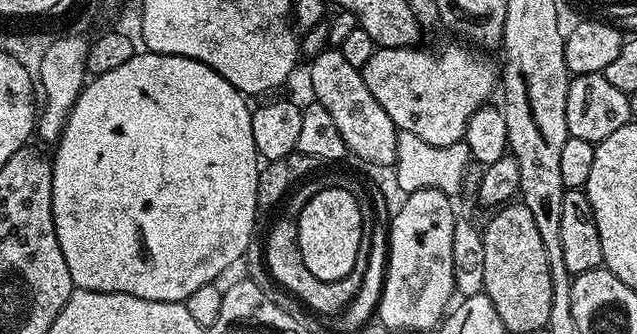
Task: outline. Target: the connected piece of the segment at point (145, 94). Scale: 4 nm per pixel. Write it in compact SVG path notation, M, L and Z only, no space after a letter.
M151 53L135 54L132 59L126 61L124 65L119 65L118 69L108 72L105 75L95 76L80 92L78 101L73 105L68 120L64 126L64 131L60 135L59 143L55 144L56 155L51 156L52 160L52 212L54 213L54 229L58 237L58 245L62 249L62 257L66 257L66 269L70 269L73 288L81 291L97 291L98 293L122 293L130 297L142 297L146 301L162 301L163 303L183 303L194 293L194 289L202 289L202 285L216 283L219 275L227 267L232 267L248 251L248 246L252 243L252 230L256 227L256 194L258 193L258 177L262 160L260 154L256 152L254 145L254 129L252 128L253 108L248 107L249 100L241 95L230 81L226 81L221 75L216 75L206 65L194 61L190 57L178 57L177 55L153 55Z

